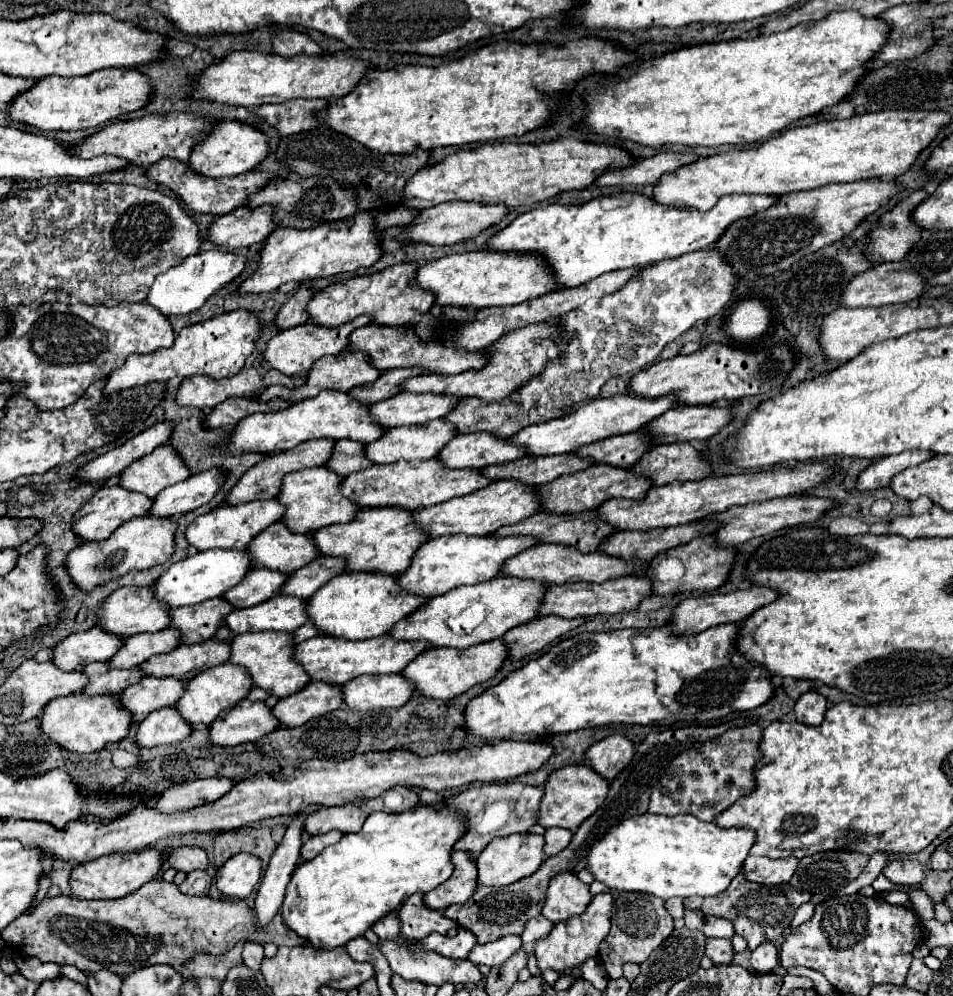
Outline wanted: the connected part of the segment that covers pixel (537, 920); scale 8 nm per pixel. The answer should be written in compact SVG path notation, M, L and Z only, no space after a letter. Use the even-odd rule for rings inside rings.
M539 915L539 917L533 917L533 919L527 921L521 939L523 939L525 945L529 945L529 943L535 943L535 941L543 939L551 929L553 929L553 923L547 921L543 915Z

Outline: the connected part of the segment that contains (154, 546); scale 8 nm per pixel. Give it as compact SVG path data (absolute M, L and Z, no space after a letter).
M145 515L127 521L109 539L99 543L83 543L77 549L73 549L67 557L67 571L83 591L91 591L97 585L113 581L133 569L149 569L153 565L165 563L175 551L175 531L175 519Z

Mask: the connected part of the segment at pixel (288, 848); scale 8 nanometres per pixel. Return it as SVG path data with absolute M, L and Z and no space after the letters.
M315 805L299 811L295 815L295 819L291 821L291 825L287 827L287 833L281 841L281 845L275 849L269 867L265 871L263 883L259 885L259 893L255 899L255 911L257 911L257 919L259 919L259 927L267 925L273 915L281 909L283 897L285 897L285 887L293 875L295 863L299 859L299 849L301 849L301 833L303 833L303 821L307 817L309 811L319 809Z

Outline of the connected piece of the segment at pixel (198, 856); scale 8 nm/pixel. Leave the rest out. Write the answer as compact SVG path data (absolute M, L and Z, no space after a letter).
M199 847L175 849L175 851L171 851L167 861L177 871L185 871L185 873L191 873L195 869L207 869L207 865L209 865L207 853L203 849L199 849Z

